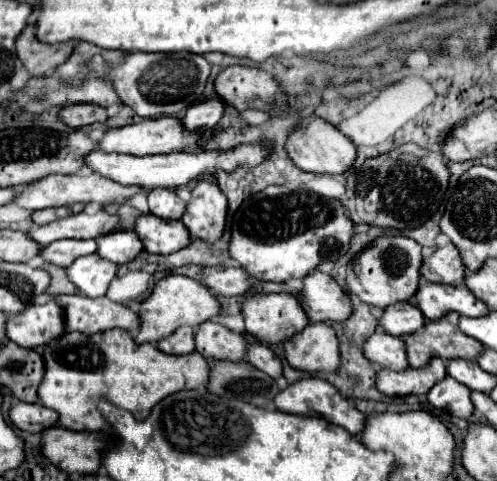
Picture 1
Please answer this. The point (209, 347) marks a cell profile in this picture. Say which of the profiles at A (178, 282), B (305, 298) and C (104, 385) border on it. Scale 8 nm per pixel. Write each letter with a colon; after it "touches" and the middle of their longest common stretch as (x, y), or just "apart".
A: touches (203, 322)
B: apart
C: touches (202, 355)

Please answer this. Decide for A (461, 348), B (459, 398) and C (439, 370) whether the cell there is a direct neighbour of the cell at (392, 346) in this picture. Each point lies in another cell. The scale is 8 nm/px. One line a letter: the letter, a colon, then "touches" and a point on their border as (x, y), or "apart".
A: touches (404, 351)
B: apart
C: touches (394, 369)

